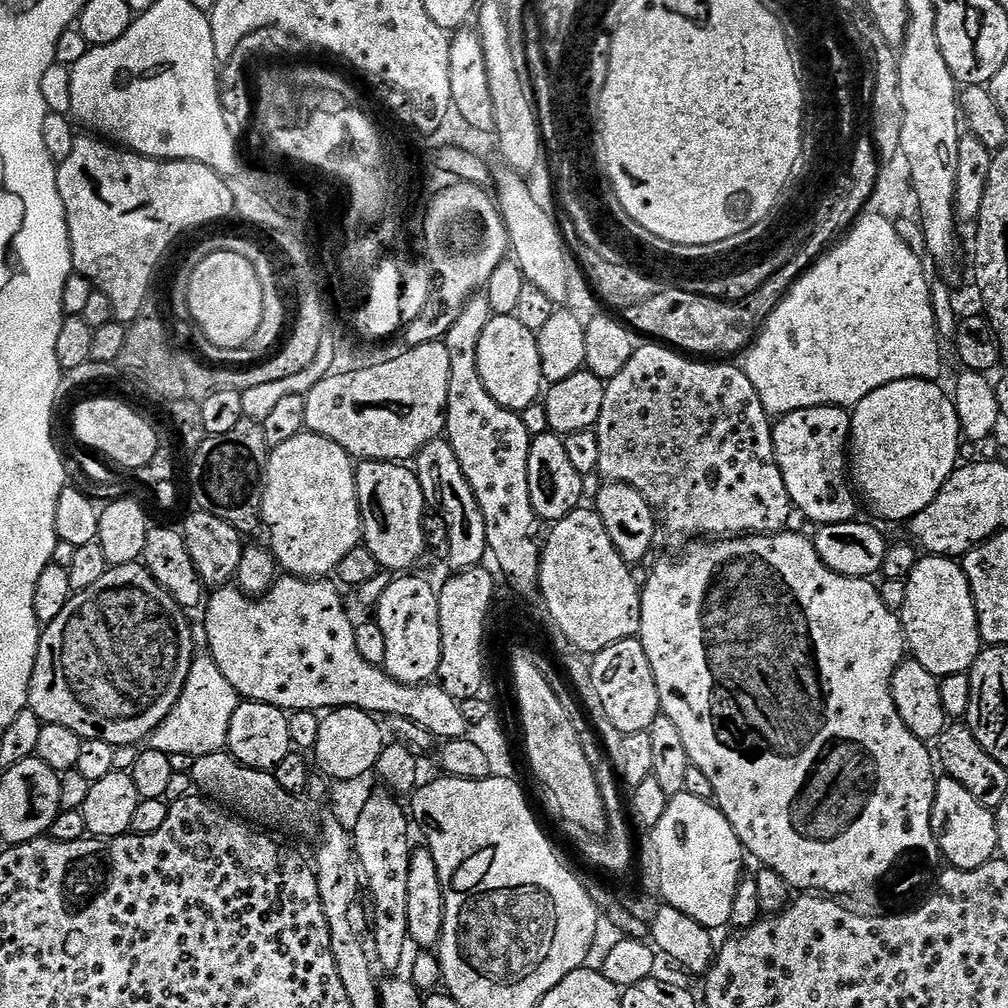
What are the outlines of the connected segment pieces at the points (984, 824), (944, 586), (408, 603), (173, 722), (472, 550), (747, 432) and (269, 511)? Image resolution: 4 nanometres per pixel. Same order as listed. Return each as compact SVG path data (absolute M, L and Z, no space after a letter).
M945 774L936 782L932 829L939 855L944 855L953 868L978 870L978 866L989 864L997 855L998 830L993 809L984 806L960 782Z
M924 554L917 559L905 583L904 604L898 615L911 659L922 662L938 678L967 673L982 650L970 582L951 556Z
M400 574L386 586L386 594L374 605L374 620L381 626L386 642L385 662L382 665L388 675L403 684L427 684L439 673L442 658L442 630L440 629L440 597L428 580L416 574Z
M198 654L193 657L186 686L183 687L174 710L157 726L148 739L152 748L161 750L173 758L206 757L223 751L228 743L230 721L242 702L234 686L227 681L212 656L203 655Z
M447 439L431 440L414 458L414 471L422 486L425 503L431 509L438 509L446 522L450 570L457 572L479 567L488 554L485 518Z
M644 342L637 347L635 354L614 374L612 380L604 386L602 398L602 414L598 414L598 422L594 429L598 438L598 472L604 475L605 481L613 484L629 484L650 502L659 523L676 540L692 542L697 538L731 538L749 534L767 534L769 532L783 532L789 527L788 519L794 516L794 505L790 494L786 490L786 482L782 482L782 470L774 454L774 438L772 437L773 421L768 411L762 406L762 398L758 398L758 390L744 373L743 367L724 362L701 362L696 358L689 358L671 347L659 342Z
M307 430L290 442L271 449L264 471L264 501L260 507L263 527L272 539L270 549L277 565L287 575L305 578L328 578L350 550L361 547L360 507L356 489L356 464L338 442Z

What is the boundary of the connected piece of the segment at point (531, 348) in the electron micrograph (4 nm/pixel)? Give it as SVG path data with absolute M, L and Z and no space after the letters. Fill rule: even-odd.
M515 314L493 315L486 330L482 330L482 338L478 338L478 374L482 374L490 398L512 412L522 413L537 403L546 381L542 374L542 358L538 358L536 333L526 330Z

